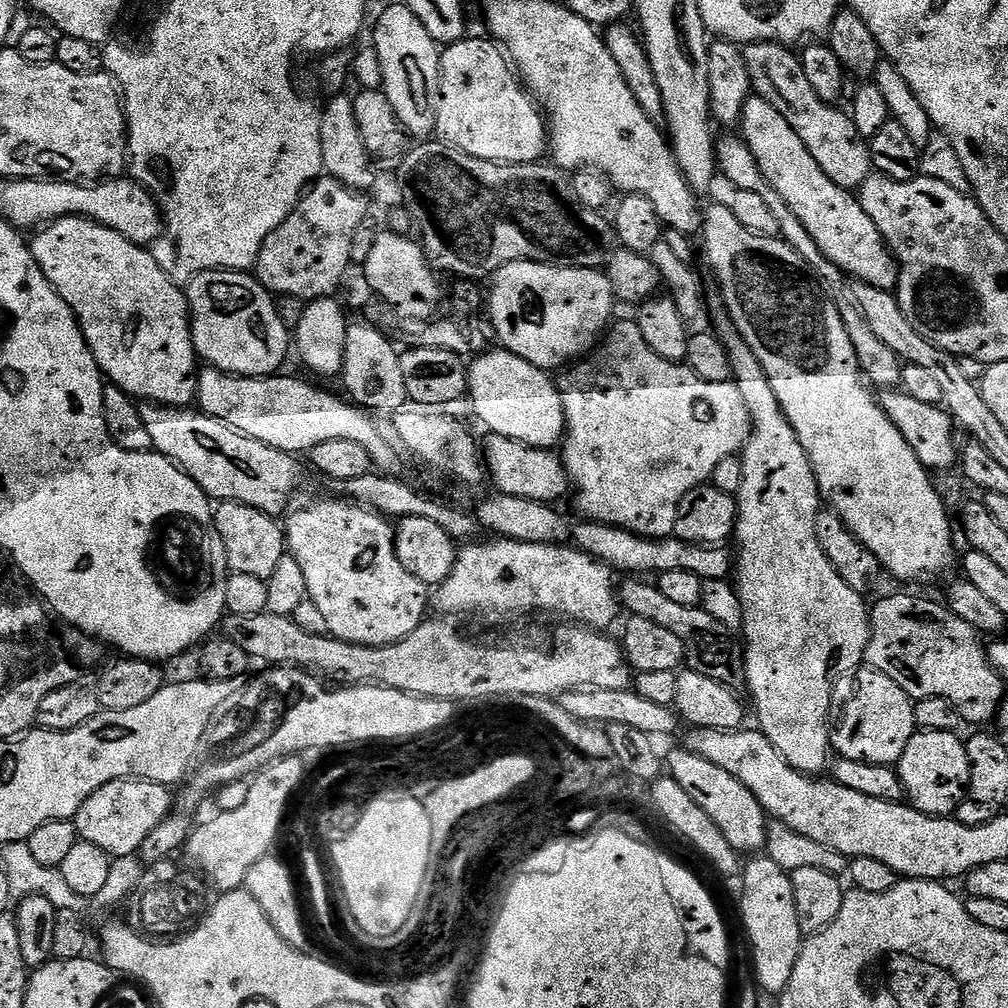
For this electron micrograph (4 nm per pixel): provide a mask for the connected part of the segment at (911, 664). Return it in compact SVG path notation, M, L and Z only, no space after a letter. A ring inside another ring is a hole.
M884 596L870 608L870 635L867 663L877 672L886 674L906 690L913 701L941 696L960 711L961 717L972 724L984 724L997 719L1000 703L1006 699L1006 682L992 665L989 649L983 644L981 633L952 613L943 603L919 600L916 596Z

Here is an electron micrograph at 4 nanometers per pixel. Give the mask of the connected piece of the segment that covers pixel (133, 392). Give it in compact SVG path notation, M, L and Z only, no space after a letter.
M63 216L61 220L43 225L36 234L30 240L34 258L80 321L80 328L101 373L137 401L163 404L169 408L191 405L196 400L198 357L192 341L188 298L181 285L174 283L166 270L158 266L151 251L86 216Z

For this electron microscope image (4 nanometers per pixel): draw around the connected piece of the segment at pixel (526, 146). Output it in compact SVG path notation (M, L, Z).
M465 38L441 51L435 135L474 158L535 164L549 147L545 113L510 67L509 57L488 40Z

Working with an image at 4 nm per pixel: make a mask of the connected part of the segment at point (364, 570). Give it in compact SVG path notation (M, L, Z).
M339 499L320 500L301 512L292 512L287 517L288 524L286 520L287 551L298 558L302 574L306 574L308 599L318 606L319 612L326 618L329 636L371 648L396 644L424 623L424 611L428 604L430 608L429 589L421 580L414 578L406 566L402 566L396 553L396 533L389 517L368 506Z

